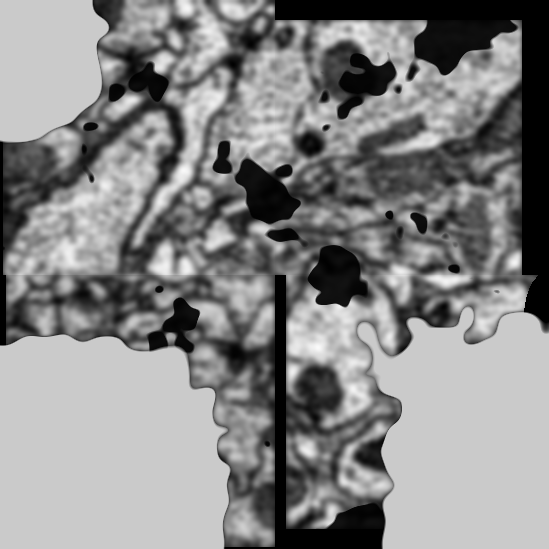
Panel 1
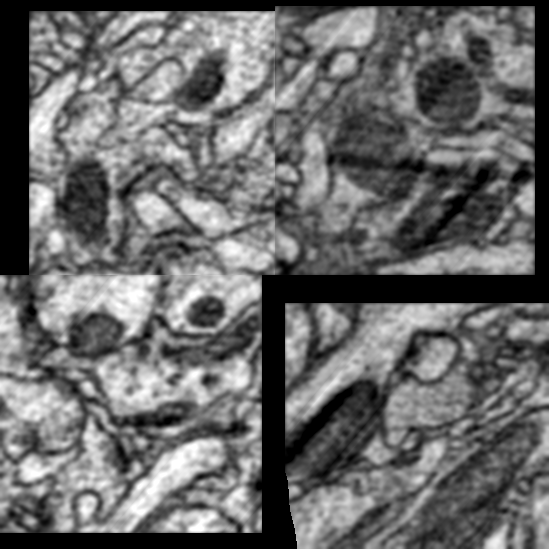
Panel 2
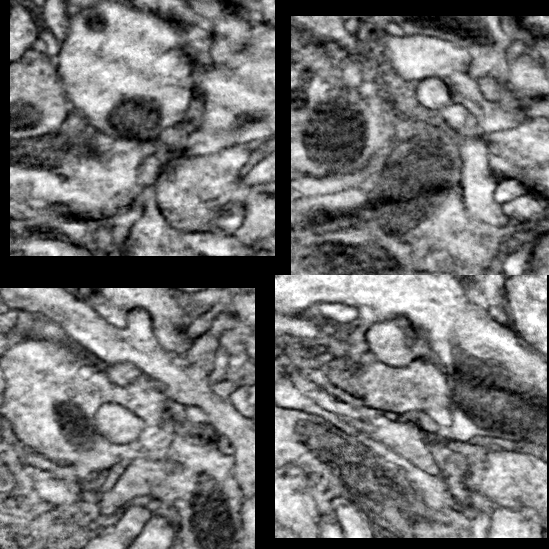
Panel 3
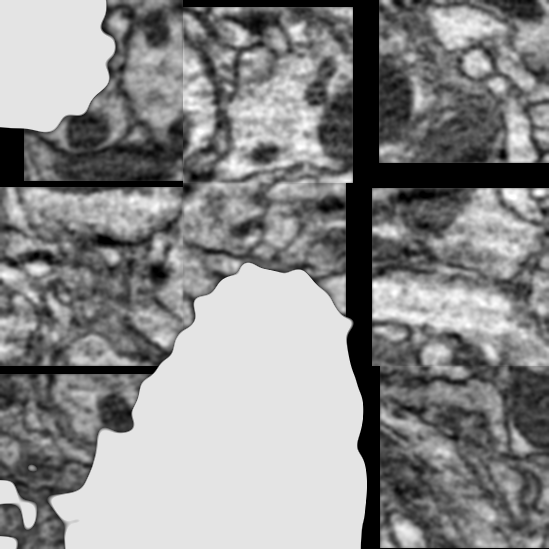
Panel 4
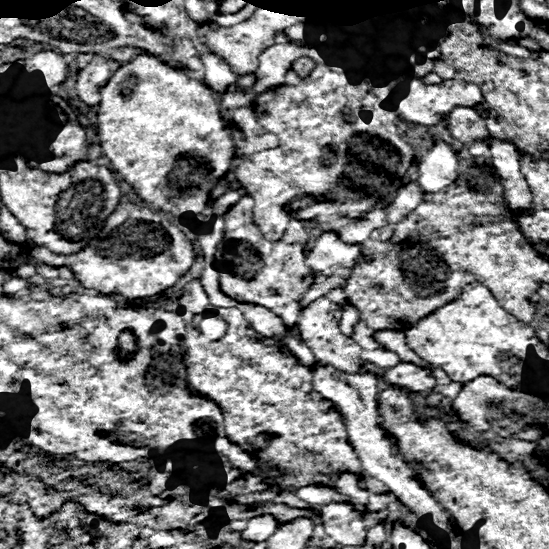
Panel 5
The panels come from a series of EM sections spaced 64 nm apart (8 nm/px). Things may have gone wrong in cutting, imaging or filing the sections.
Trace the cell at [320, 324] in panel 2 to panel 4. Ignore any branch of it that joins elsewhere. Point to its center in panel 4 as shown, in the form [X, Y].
[539, 299]

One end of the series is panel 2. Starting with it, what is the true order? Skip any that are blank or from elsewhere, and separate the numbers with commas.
2, 3, 4, 5, 1

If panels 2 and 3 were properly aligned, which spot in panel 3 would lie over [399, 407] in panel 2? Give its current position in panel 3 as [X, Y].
[433, 387]

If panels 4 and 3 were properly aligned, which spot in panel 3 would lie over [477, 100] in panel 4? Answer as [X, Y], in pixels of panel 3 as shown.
[433, 129]

